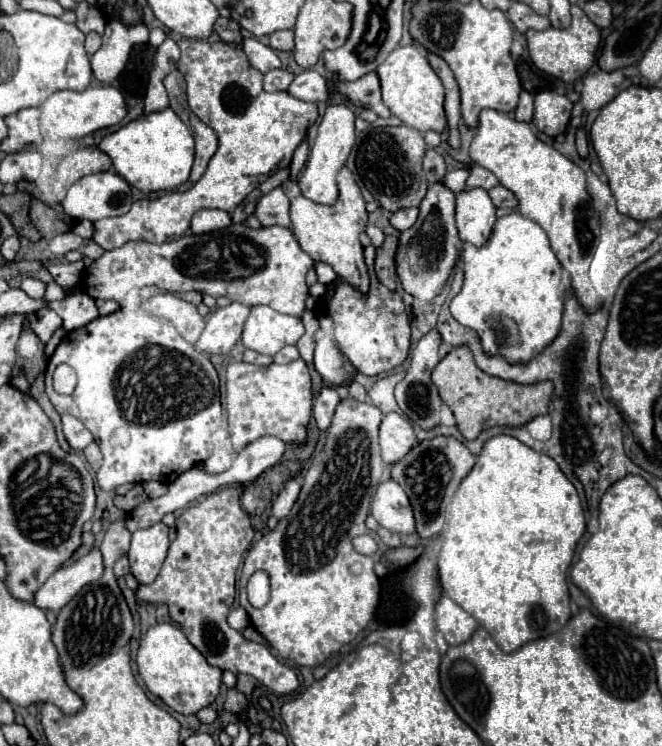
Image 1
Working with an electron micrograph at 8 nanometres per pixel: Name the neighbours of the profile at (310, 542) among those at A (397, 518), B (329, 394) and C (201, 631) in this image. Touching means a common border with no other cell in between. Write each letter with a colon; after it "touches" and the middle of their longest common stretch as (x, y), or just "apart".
A: touches (371, 500)
B: touches (333, 415)
C: touches (241, 566)

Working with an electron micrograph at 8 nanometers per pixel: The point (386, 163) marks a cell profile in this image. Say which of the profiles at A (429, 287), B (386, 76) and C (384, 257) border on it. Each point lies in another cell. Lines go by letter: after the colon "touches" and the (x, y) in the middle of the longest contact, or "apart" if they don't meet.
A: touches (424, 195)
B: touches (411, 127)
C: apart

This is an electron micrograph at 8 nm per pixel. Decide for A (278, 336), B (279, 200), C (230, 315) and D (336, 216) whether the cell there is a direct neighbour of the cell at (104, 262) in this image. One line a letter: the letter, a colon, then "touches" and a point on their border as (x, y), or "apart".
A: touches (276, 310)
B: touches (276, 225)
C: touches (239, 303)
D: touches (301, 246)

